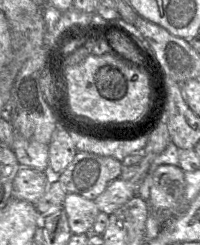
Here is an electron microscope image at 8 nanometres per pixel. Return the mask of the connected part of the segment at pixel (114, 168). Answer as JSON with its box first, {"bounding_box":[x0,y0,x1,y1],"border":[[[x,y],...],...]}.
{"bounding_box":[55,152,121,201],"border":[[[77,152],[67,168],[55,177],[64,185],[67,193],[78,194],[94,201],[112,181],[120,177],[121,172],[121,161],[113,157],[100,156],[90,152]]]}

